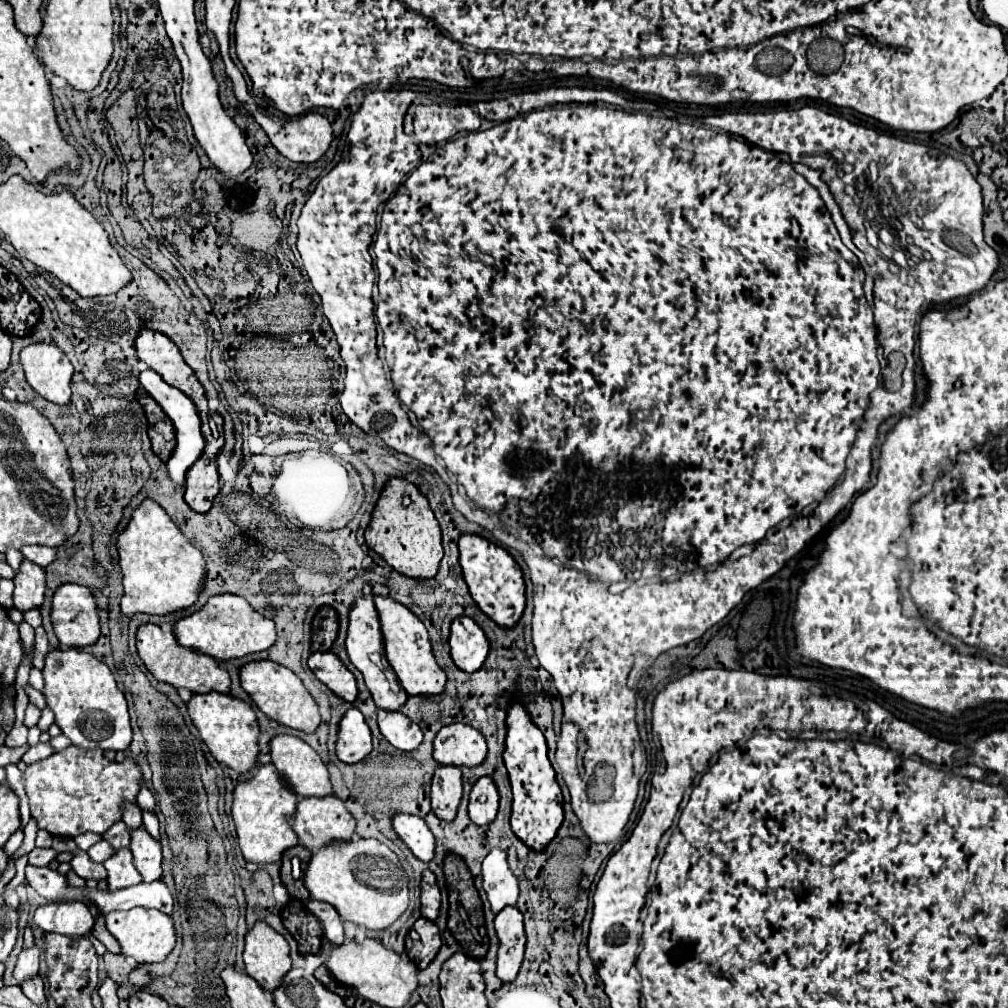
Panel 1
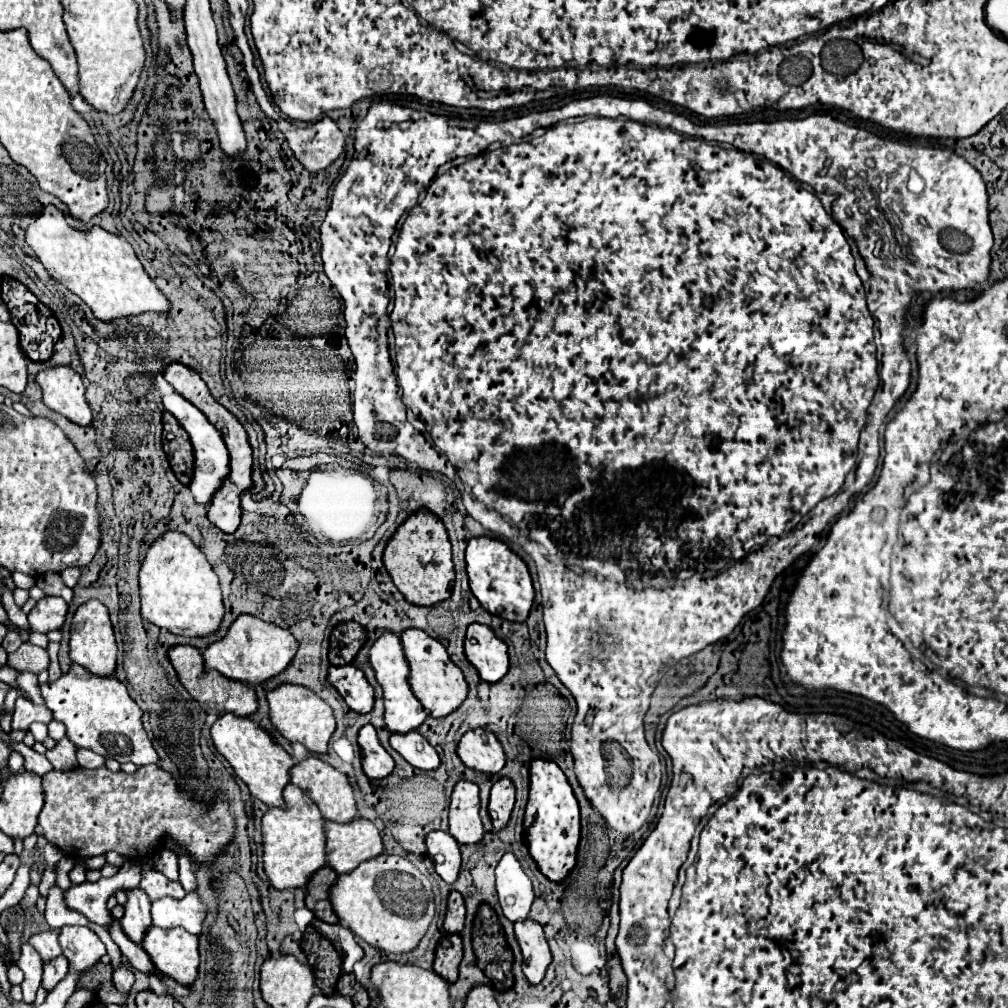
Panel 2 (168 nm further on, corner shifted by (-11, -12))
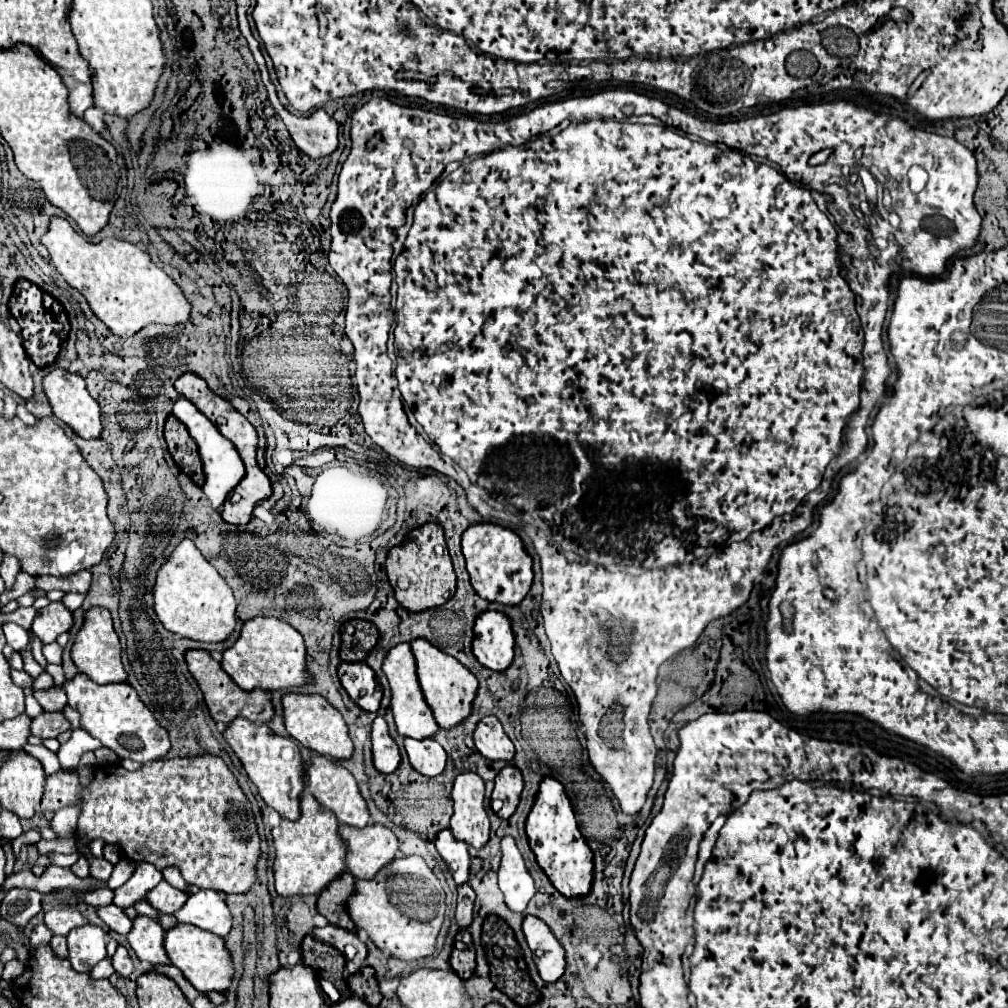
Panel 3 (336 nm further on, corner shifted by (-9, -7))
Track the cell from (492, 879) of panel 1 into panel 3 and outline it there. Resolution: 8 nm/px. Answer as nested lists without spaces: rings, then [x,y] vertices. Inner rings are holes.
[[[506,835],[502,839],[502,863],[498,871],[498,883],[504,893],[506,905],[518,913],[522,913],[528,907],[530,899],[536,893],[534,879],[528,873],[512,835]]]

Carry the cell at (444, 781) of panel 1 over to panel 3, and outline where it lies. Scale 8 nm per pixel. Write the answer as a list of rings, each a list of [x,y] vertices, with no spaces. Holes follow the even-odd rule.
[[[460,773],[452,789],[454,815],[450,829],[458,841],[482,849],[490,839],[490,819],[484,809],[484,781],[474,773]]]

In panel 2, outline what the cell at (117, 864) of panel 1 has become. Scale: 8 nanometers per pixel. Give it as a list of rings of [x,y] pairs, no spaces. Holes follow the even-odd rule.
[[[140,888],[126,890],[126,904],[124,904],[124,916],[120,920],[122,930],[128,934],[128,938],[136,944],[142,942],[144,932],[150,928],[150,900],[148,894]]]

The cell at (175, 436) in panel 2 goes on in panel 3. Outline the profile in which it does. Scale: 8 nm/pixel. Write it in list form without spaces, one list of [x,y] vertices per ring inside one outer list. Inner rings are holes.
[[[170,415],[166,419],[164,437],[166,437],[168,449],[170,449],[176,465],[198,487],[202,487],[202,483],[204,483],[204,471],[202,471],[202,463],[200,463],[200,455],[198,455],[198,445],[194,443],[194,439],[190,437],[190,433],[186,431],[186,425],[180,423],[178,419],[174,419],[174,415]]]

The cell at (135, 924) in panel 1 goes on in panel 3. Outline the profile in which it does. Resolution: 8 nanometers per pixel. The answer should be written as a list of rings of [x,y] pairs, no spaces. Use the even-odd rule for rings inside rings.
[[[178,925],[174,929],[170,929],[166,933],[166,939],[164,939],[164,947],[168,951],[168,957],[170,961],[182,969],[184,977],[200,991],[200,993],[210,993],[210,991],[218,991],[218,993],[224,993],[230,983],[232,983],[232,977],[234,977],[234,963],[232,963],[232,955],[230,951],[226,949],[224,945],[224,939],[210,933],[210,931],[204,931],[204,929],[198,929],[194,925]]]

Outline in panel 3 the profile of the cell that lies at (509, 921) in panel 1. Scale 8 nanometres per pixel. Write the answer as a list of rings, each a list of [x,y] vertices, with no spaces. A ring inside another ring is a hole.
[[[528,915],[522,923],[526,941],[534,951],[534,961],[544,981],[558,981],[566,971],[566,955],[560,941],[554,937],[550,927],[538,919]]]

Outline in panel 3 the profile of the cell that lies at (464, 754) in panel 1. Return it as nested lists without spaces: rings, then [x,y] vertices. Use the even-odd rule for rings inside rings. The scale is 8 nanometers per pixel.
[[[484,717],[476,731],[474,731],[474,743],[478,747],[478,751],[492,761],[504,759],[504,761],[512,761],[514,757],[514,745],[510,741],[510,737],[504,733],[502,723],[496,717]]]

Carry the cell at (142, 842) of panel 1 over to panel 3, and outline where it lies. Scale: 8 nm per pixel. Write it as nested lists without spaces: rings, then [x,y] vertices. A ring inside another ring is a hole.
[[[160,881],[150,893],[148,893],[148,903],[160,911],[160,913],[168,913],[174,915],[174,911],[178,911],[182,907],[182,903],[186,903],[188,895],[174,889],[172,885],[168,885],[166,881]]]

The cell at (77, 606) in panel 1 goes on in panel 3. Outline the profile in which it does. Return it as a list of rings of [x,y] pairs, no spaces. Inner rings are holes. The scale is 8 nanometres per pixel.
[[[92,607],[86,613],[86,621],[84,627],[80,629],[80,633],[76,635],[74,647],[72,647],[72,661],[78,667],[80,673],[88,675],[94,683],[124,683],[126,681],[126,671],[122,667],[122,659],[120,659],[120,639],[112,627],[112,617],[110,611],[102,609],[102,607]]]

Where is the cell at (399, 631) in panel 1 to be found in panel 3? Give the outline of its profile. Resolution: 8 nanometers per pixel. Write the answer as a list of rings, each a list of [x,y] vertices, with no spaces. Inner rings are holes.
[[[414,639],[410,643],[410,647],[412,647],[412,653],[416,657],[420,687],[424,691],[426,703],[434,711],[436,723],[442,729],[452,729],[452,727],[460,725],[462,721],[466,721],[472,713],[472,703],[474,703],[474,697],[478,691],[478,679],[458,659],[442,653],[426,639]]]

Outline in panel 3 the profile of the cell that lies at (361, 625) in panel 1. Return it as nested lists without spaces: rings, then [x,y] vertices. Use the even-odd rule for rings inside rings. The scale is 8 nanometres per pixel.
[[[400,643],[394,649],[390,649],[390,653],[384,659],[382,665],[390,689],[392,689],[392,713],[394,713],[394,721],[398,727],[398,733],[404,737],[412,737],[412,739],[428,739],[434,737],[438,733],[438,723],[434,721],[434,715],[430,713],[430,707],[422,695],[418,677],[416,677],[416,659],[412,655],[412,649],[408,643]]]

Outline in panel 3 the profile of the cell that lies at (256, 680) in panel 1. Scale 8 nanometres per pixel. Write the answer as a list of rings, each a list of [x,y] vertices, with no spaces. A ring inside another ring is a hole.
[[[288,693],[288,695],[284,695],[282,705],[284,705],[284,723],[286,723],[288,733],[296,741],[300,741],[304,747],[308,747],[316,753],[322,753],[324,757],[330,757],[334,761],[342,761],[342,759],[352,757],[354,743],[348,735],[348,727],[344,723],[344,717],[324,697]]]

